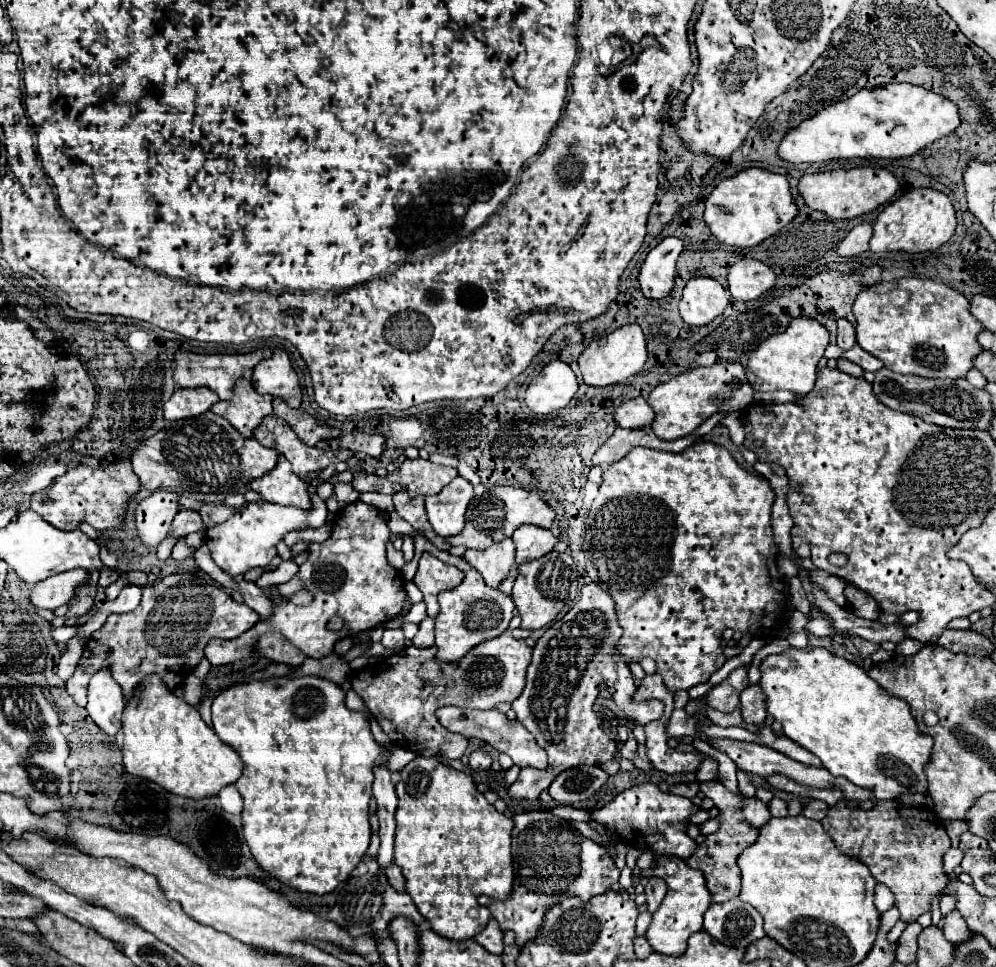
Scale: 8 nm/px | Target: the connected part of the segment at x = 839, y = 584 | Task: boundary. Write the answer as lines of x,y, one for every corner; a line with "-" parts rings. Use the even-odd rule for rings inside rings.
814,570
814,572
812,572
812,580
814,580
816,584
820,584
838,606
844,606
844,604
846,604
844,594
842,594
842,590
844,590
846,584
844,584
840,578
836,578
836,576
832,576
832,574
826,574
826,572
820,572
820,570

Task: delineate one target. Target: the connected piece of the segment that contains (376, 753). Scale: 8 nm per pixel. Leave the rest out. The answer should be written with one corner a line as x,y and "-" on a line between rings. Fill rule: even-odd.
280,676
234,684
212,702
212,728
244,762
244,772
236,788
244,798
244,838
256,862
284,884
314,894
334,890
350,876
368,850
368,804
372,798
376,759
386,756
387,767
396,772
416,757
407,748
394,750
380,746
370,732
368,718
362,712
346,708
344,690
320,676

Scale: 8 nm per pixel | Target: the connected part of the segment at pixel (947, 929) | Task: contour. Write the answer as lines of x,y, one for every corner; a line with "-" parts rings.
952,910
950,914
946,914
942,918
942,932
948,938
948,942
952,942
952,944
958,944
958,942
970,938
970,930
968,930
964,918
960,918
960,914
956,910

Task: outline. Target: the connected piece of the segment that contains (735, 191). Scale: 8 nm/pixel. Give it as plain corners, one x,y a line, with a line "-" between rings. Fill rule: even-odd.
748,168
730,178
724,178
704,200
704,220
710,232
728,246
750,248
780,232
794,216
796,204
790,194
788,180
782,174
764,168

